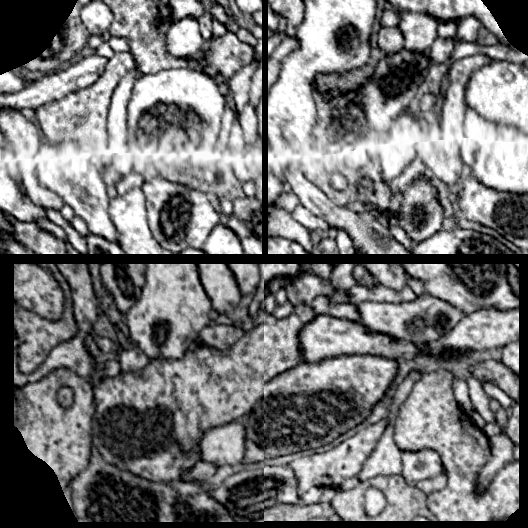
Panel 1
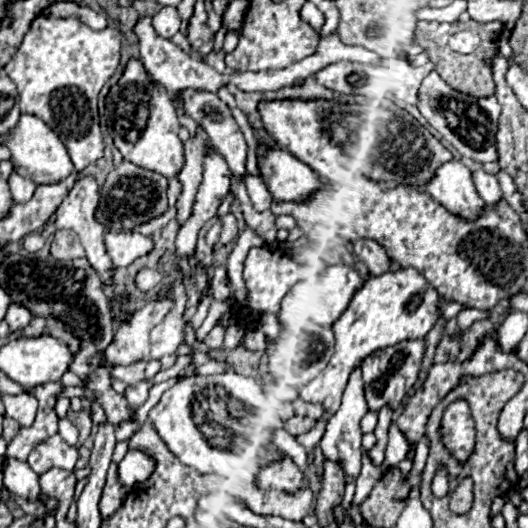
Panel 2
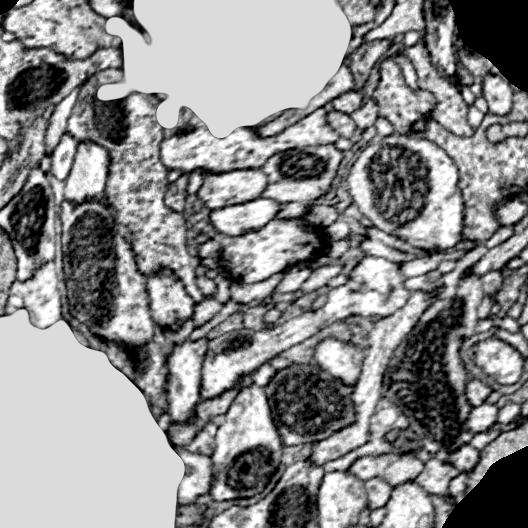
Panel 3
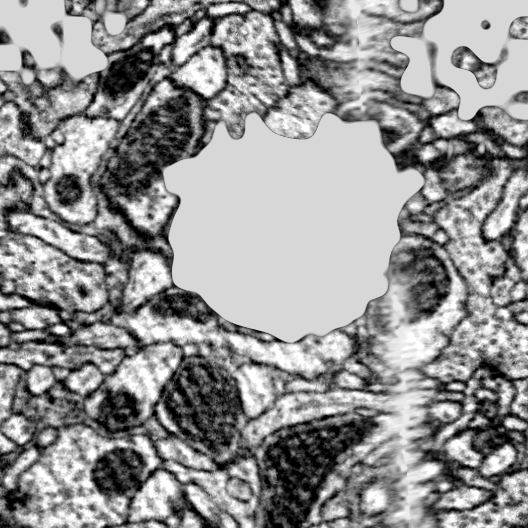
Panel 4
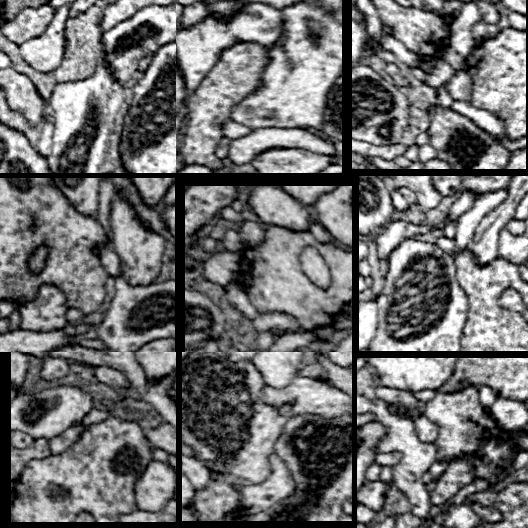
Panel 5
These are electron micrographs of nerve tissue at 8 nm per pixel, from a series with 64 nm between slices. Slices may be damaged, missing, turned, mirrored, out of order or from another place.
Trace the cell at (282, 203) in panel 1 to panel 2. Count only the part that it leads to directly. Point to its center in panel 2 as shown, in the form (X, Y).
(219, 291)

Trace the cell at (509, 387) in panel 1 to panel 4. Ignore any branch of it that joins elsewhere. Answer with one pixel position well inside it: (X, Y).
(103, 335)

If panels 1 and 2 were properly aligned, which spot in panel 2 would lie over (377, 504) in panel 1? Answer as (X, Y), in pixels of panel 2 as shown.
(377, 24)

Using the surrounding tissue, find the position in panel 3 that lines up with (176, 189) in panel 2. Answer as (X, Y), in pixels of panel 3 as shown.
(265, 378)

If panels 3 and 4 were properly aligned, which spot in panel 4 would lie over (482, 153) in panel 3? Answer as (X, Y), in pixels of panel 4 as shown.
(494, 322)

